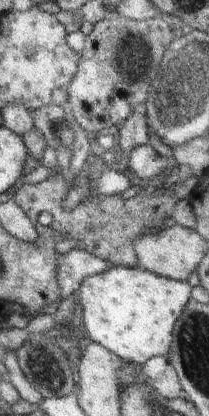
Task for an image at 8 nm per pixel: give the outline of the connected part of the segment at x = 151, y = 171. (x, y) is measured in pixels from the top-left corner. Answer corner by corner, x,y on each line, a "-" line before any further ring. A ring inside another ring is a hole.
150,144
135,146
129,154
129,168
134,172
134,176
138,176
144,184
149,178
154,178
176,165
173,158
166,160
154,151

